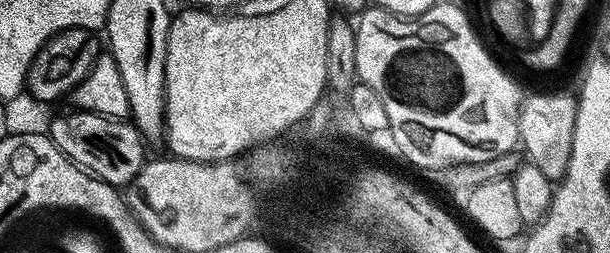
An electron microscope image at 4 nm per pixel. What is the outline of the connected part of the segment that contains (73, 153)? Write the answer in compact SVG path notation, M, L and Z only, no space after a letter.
M82 110L56 115L50 122L48 135L55 146L73 163L115 187L125 187L146 162L145 142L131 122L100 116Z

